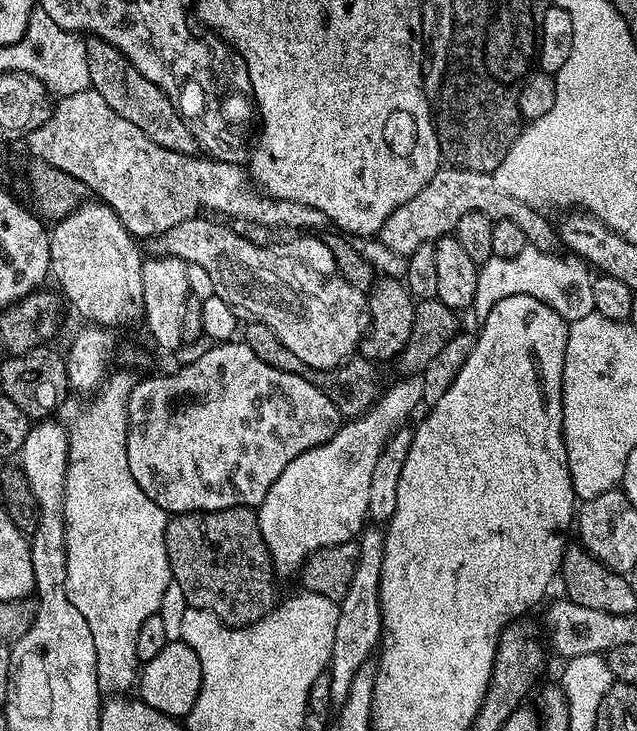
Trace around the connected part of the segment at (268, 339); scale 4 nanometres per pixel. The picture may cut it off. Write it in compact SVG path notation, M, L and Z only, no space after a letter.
M251 321L245 325L245 328L246 336L244 336L244 342L250 346L258 358L268 365L274 366L275 369L286 370L288 373L296 373L299 376L306 376L312 385L318 386L319 389L327 394L343 417L355 418L363 415L375 401L376 374L373 370L375 367L371 361L358 356L345 361L343 366L338 369L308 369L300 358L295 357L294 354L281 346L280 340L276 338L265 324Z

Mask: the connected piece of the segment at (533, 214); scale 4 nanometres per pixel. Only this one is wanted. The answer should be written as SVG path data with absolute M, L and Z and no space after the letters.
M451 166L441 167L440 171L430 178L430 182L410 202L398 206L390 218L381 226L378 239L388 248L389 253L409 257L423 243L431 244L441 240L443 236L455 233L458 218L467 212L481 212L492 221L509 220L526 234L529 245L551 252L557 247L558 236L555 231L548 232L548 220L543 211L531 208L528 204L518 202L510 194L498 190L491 174L486 172L471 172Z

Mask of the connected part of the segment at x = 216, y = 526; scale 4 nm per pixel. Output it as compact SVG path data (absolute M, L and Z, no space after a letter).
M227 508L226 510L214 510L213 512L181 512L173 515L166 526L166 554L172 567L173 581L182 586L182 591L186 596L186 602L193 608L201 608L210 614L214 614L224 623L225 626L233 628L243 628L254 622L258 622L263 616L268 615L278 603L276 597L276 580L278 573L276 567L272 565L272 555L262 538L260 529L260 517L253 509L250 508Z

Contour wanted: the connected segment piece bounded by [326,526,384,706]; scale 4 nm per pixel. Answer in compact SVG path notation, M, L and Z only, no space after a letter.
M368 526L365 527L364 531L360 533L358 537L358 543L360 549L358 550L358 566L354 566L354 578L350 581L350 590L346 590L346 594L340 599L340 613L338 614L338 630L334 630L334 650L332 651L332 660L329 662L327 666L327 672L329 672L332 677L330 678L330 694L332 695L333 705L339 706L346 702L346 698L348 697L348 691L350 690L350 686L352 685L353 678L361 672L361 670L365 667L364 664L367 662L368 658L377 651L380 638L382 635L382 614L380 613L380 583L382 582L382 558L384 557L384 532L381 529L372 528L376 526Z

